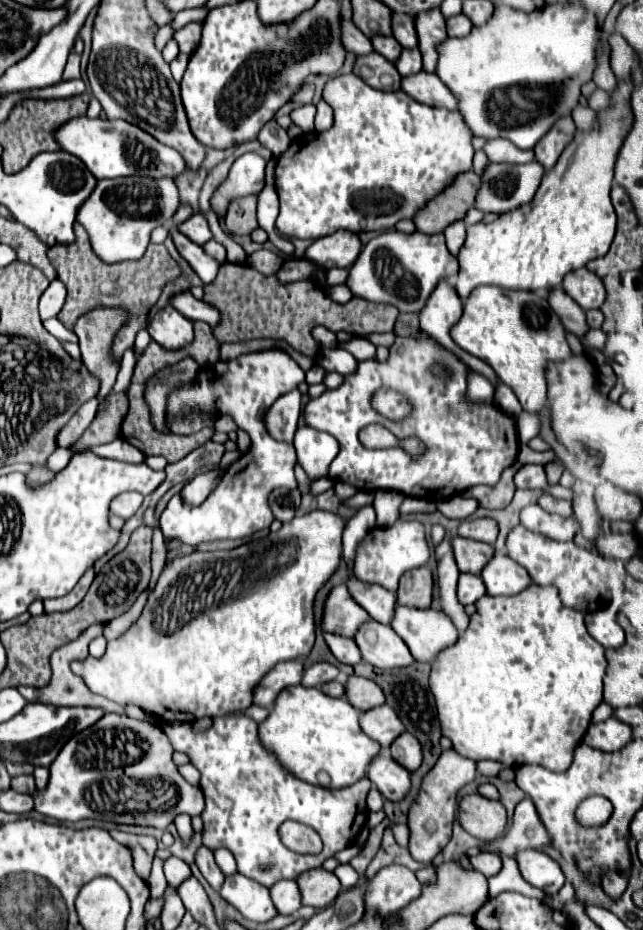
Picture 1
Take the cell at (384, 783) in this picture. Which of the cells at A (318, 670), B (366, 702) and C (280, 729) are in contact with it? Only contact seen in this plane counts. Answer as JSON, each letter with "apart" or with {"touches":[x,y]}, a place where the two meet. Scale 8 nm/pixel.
{"A":"apart","B":"apart","C":{"touches":[371,762]}}

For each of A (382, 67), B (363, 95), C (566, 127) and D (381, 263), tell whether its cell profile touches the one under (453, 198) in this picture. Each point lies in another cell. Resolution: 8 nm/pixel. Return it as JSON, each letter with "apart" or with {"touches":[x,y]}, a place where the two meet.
{"A":"apart","B":{"touches":[440,192]},"C":"apart","D":{"touches":[428,234]}}

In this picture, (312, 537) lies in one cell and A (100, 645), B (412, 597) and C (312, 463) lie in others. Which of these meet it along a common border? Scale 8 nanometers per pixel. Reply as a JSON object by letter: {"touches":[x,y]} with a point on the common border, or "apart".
{"A":{"touches":[101,655]},"B":"apart","C":"apart"}

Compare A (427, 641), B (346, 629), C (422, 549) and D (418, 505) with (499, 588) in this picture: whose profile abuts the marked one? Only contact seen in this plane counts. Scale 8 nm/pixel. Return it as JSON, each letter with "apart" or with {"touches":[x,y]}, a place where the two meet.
{"A":"apart","B":"apart","C":"apart","D":"apart"}

